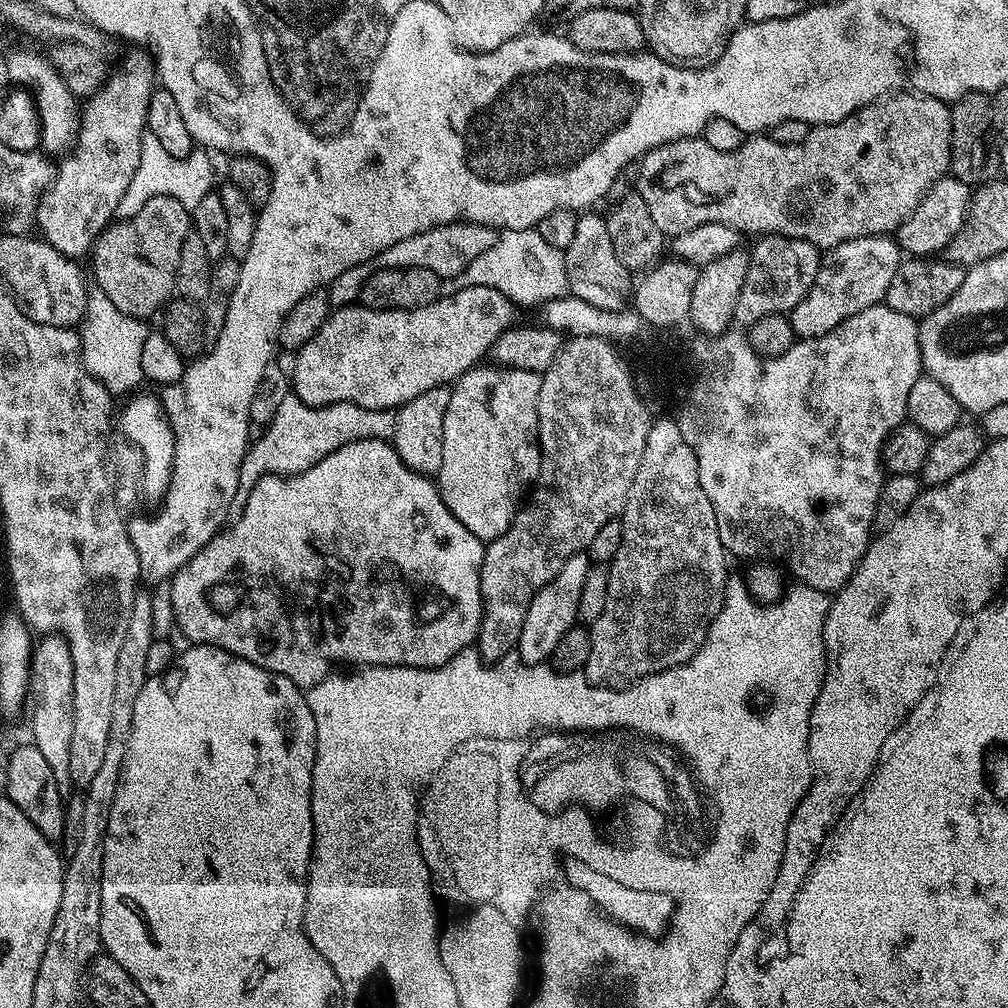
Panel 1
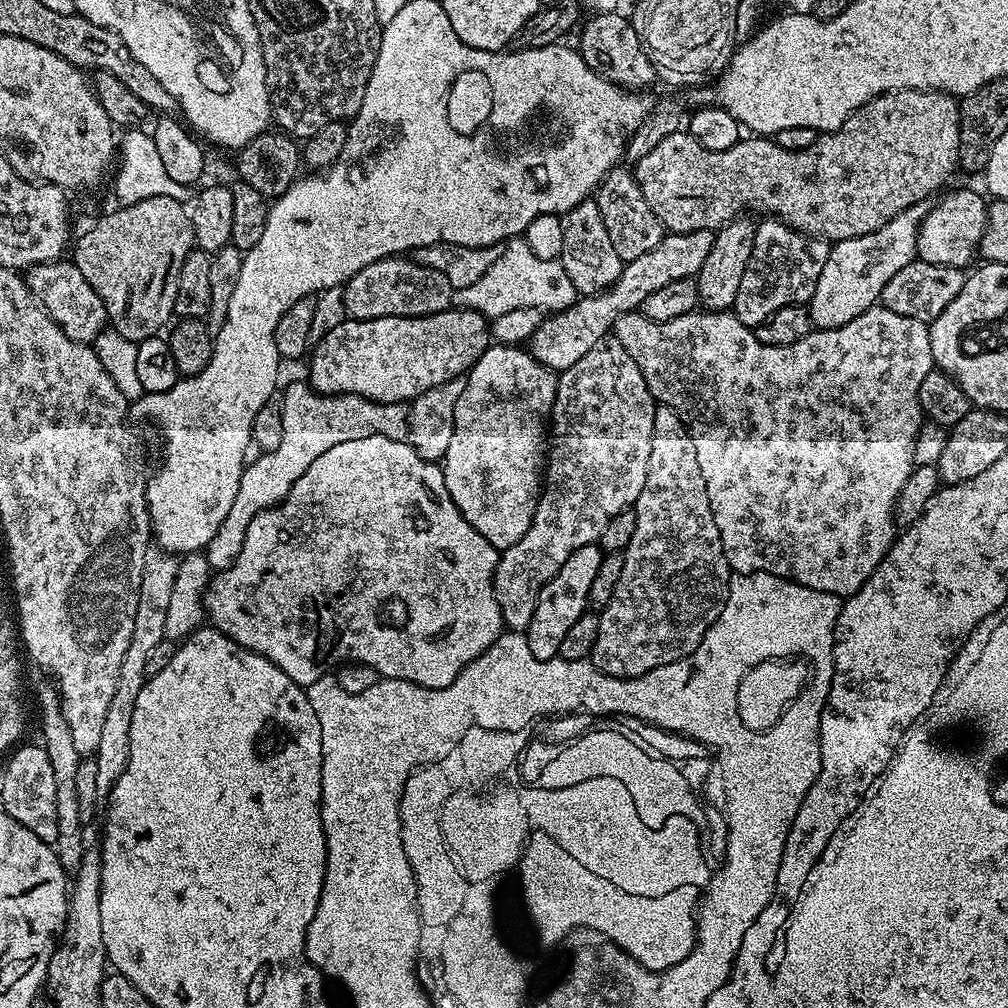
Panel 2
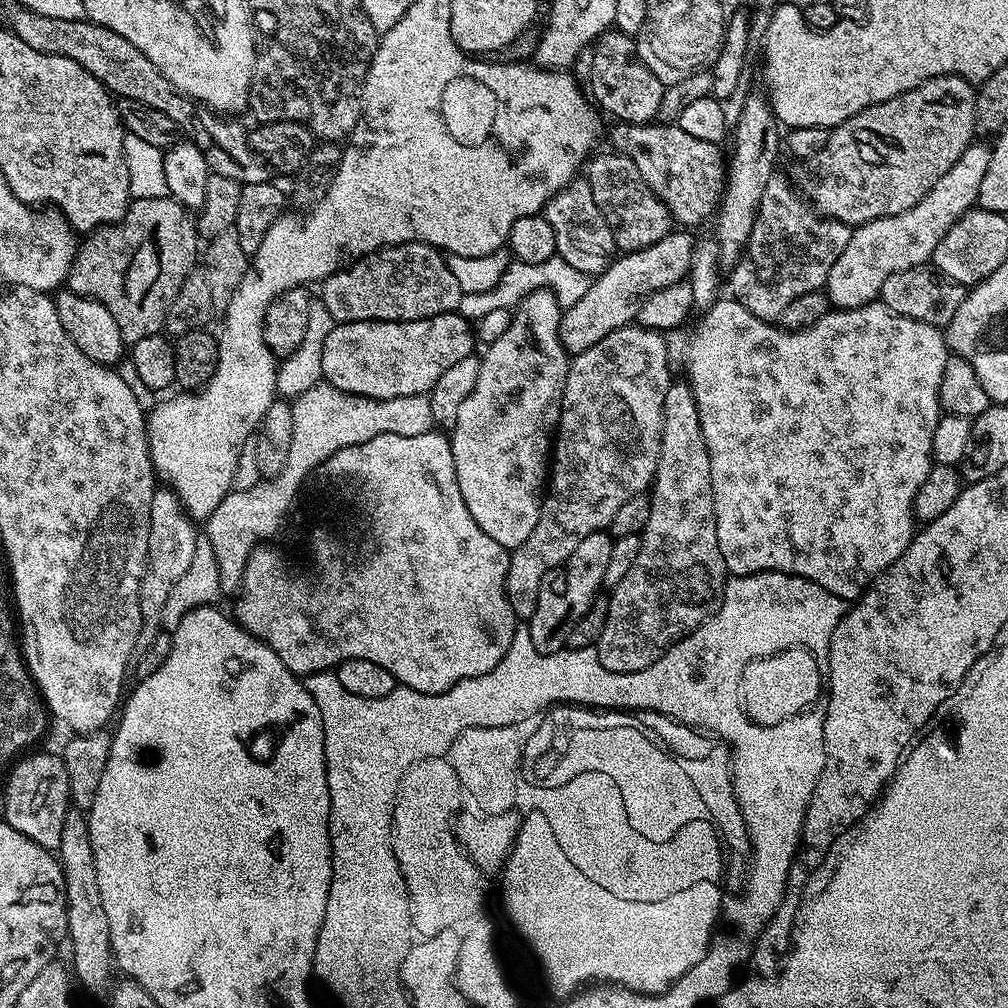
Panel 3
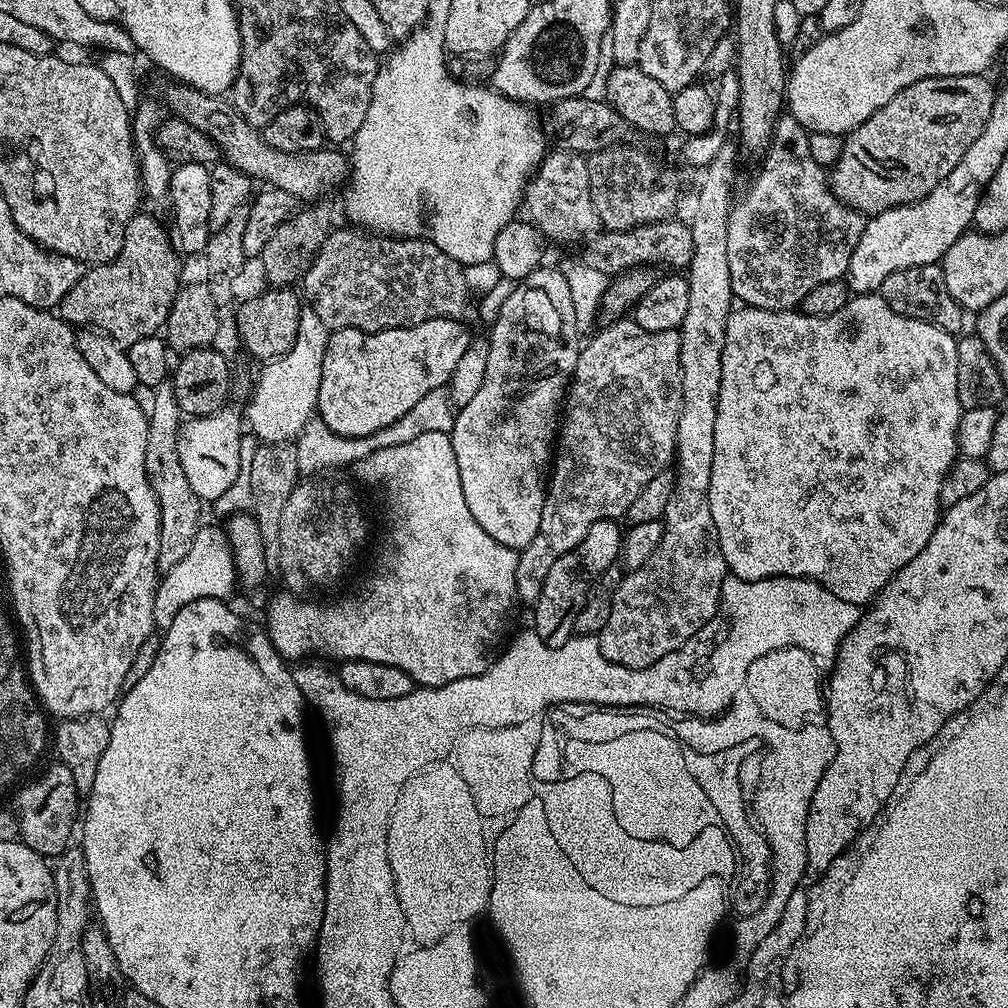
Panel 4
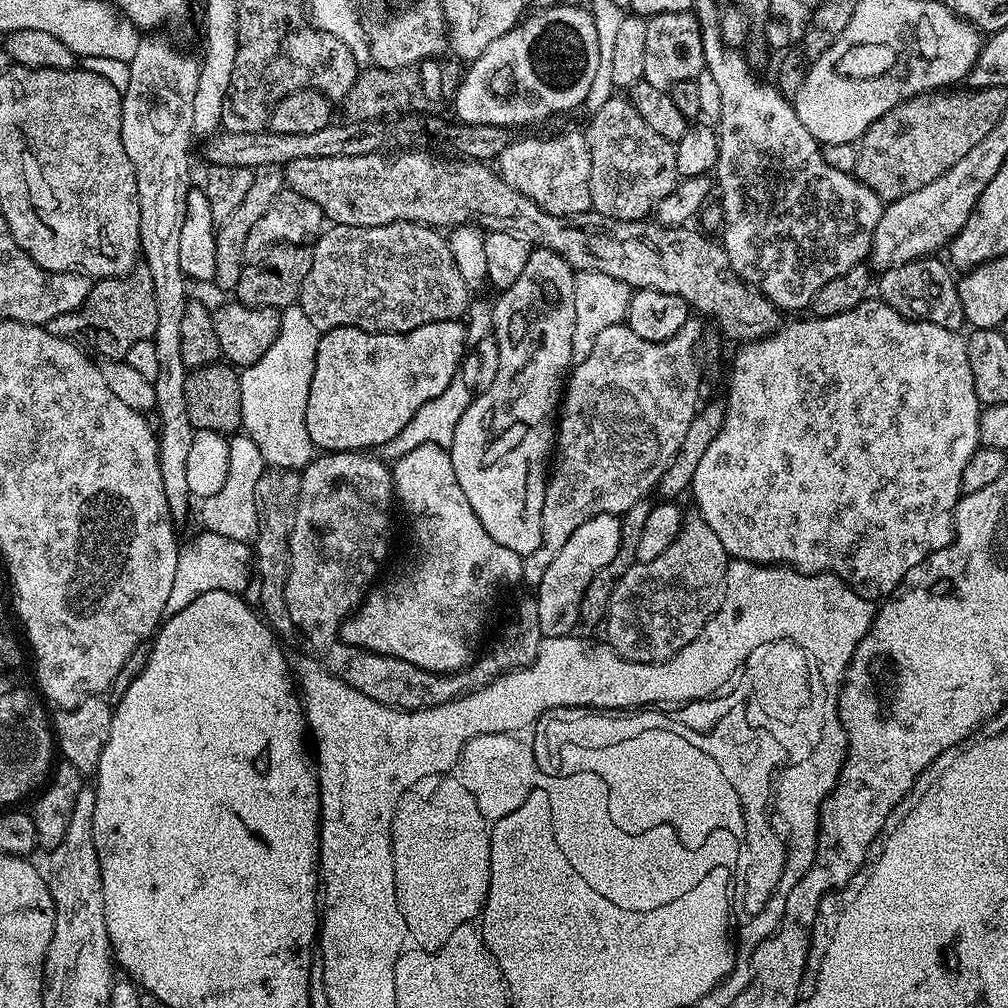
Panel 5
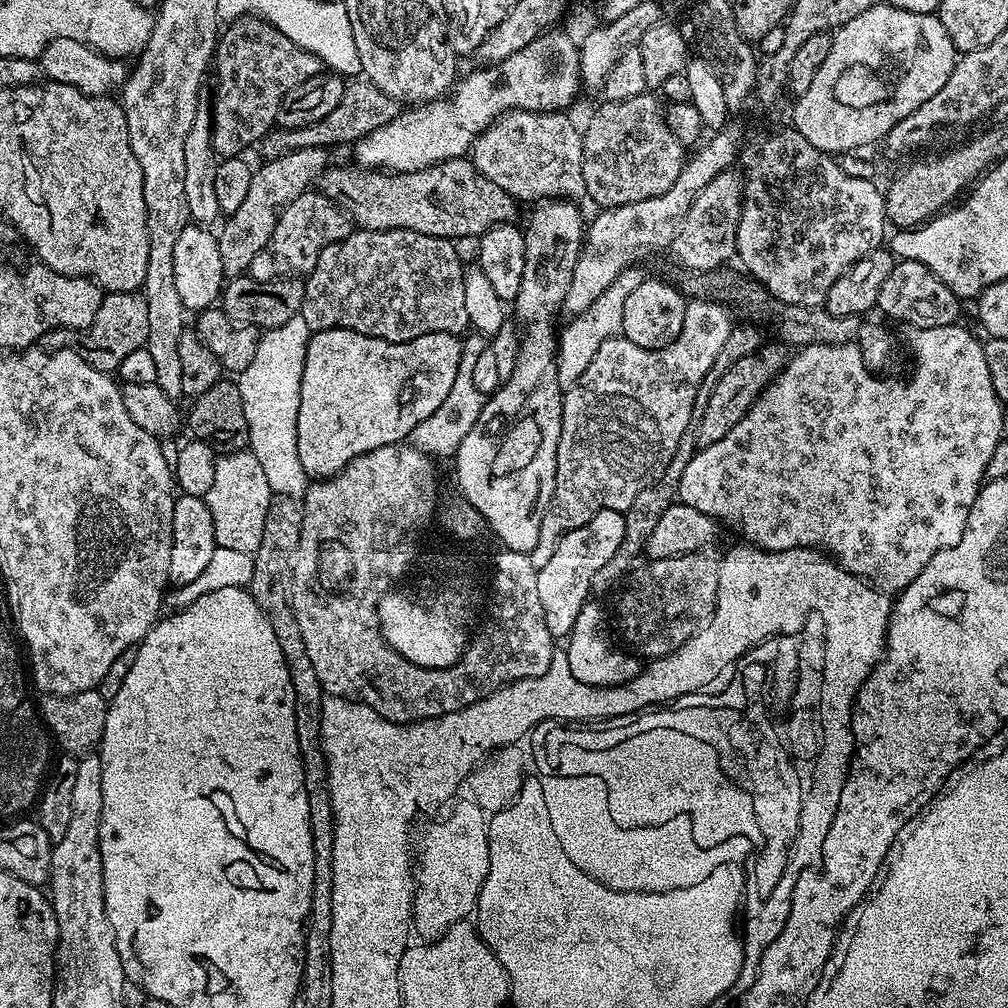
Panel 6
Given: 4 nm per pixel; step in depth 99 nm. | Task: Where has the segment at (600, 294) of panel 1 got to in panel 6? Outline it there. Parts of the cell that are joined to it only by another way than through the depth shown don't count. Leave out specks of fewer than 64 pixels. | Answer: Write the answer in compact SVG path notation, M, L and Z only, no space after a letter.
M563 111L559 112L505 112L499 116L492 125L481 132L476 137L475 142L470 149L470 159L472 165L476 167L486 178L490 178L490 182L494 182L494 186L502 186L502 190L506 190L512 196L516 197L517 201L532 200L531 202L547 202L550 200L566 200L569 202L579 201L579 196L585 195L584 179L582 178L582 150L584 149L584 138L581 129L576 128L574 121L568 117Z

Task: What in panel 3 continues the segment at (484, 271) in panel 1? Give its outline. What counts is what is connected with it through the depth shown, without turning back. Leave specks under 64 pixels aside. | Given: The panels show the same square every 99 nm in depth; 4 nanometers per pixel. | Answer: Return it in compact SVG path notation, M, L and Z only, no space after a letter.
M558 255L551 256L546 262L538 262L537 264L522 262L522 266L514 266L511 263L506 274L502 274L498 286L494 286L494 290L486 290L482 294L466 294L462 297L458 312L465 320L475 322L494 310L515 306L520 301L525 300L532 292L537 292L543 288L554 294L554 298L560 303L561 309L566 309L585 296L589 283L589 276L582 274L582 270L574 270L574 266L570 266L570 262L566 262Z

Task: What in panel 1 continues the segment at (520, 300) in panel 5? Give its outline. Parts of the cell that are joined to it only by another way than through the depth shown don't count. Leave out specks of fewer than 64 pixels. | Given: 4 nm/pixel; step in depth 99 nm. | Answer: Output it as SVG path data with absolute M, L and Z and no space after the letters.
M477 366L475 368L471 368L468 372L463 372L460 379L451 385L452 393L450 394L450 406L446 406L446 418L442 422L442 466L438 473L438 487L440 490L440 497L442 497L446 502L446 506L450 510L450 514L454 514L454 518L458 518L458 522L462 522L462 526L466 526L466 530L470 530L470 534L474 534L478 539L487 542L494 538L498 538L506 532L510 526L510 522L517 514L518 505L525 499L526 493L529 489L535 485L536 476L540 473L540 419L538 418L538 390L542 390L542 382L540 381L541 373L538 372L531 372L530 370L514 370L513 368L501 368L499 366L487 366L488 368L484 367L485 366Z

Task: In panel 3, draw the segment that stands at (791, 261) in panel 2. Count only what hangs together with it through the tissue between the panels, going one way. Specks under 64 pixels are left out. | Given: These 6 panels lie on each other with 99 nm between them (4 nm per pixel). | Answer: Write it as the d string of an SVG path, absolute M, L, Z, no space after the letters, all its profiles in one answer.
M780 174L773 175L766 194L762 194L754 230L750 230L740 261L730 269L731 299L769 322L779 321L783 308L792 299L823 289L830 266L838 262L838 254L846 250L846 242L852 237L849 225L821 216L789 181L788 184Z

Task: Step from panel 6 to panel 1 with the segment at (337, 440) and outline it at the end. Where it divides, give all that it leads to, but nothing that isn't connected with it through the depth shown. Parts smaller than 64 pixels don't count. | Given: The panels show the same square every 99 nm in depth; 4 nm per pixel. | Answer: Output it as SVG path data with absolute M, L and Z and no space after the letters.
M470 286L457 292L442 294L437 300L430 302L430 306L422 306L414 310L378 310L377 308L366 308L359 302L350 304L346 308L337 308L329 315L328 321L317 330L314 338L310 338L310 342L306 342L306 346L302 346L299 352L295 353L296 365L290 368L291 391L303 404L315 408L330 406L331 404L357 404L374 410L399 409L401 404L410 402L410 398L418 398L418 394L426 394L426 390L451 385L460 379L463 372L468 372L471 368L477 367L483 361L480 359L483 356L485 359L489 355L490 349L498 337L507 328L513 327L517 323L516 312L518 312L517 305L513 304L510 298L506 298L506 294L488 286Z

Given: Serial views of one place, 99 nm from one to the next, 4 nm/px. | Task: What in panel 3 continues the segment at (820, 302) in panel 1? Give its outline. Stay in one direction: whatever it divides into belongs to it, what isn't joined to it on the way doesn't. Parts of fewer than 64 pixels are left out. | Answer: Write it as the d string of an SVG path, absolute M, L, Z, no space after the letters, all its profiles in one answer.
M973 142L962 158L958 158L958 162L950 166L950 170L938 178L938 182L934 182L934 190L930 190L930 194L926 194L918 206L910 206L910 210L890 218L878 218L874 222L853 227L846 250L842 250L842 254L838 254L838 262L830 266L828 280L823 286L829 305L836 310L866 306L879 297L882 282L886 282L890 274L927 265L946 230L950 230L950 226L979 201L982 178L986 178L991 157L992 150L987 143Z

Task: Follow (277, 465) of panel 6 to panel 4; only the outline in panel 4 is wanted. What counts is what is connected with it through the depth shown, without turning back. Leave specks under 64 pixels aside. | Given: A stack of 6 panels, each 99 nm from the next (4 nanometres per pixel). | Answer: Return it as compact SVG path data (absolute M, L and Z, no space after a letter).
M301 307L298 338L294 338L294 346L290 346L290 350L277 360L269 360L261 367L264 369L256 380L252 401L248 404L246 424L258 441L266 444L295 441L308 421L313 419L318 402L318 386L322 382L322 358L326 358L329 335L330 330L322 318L318 318L312 308Z

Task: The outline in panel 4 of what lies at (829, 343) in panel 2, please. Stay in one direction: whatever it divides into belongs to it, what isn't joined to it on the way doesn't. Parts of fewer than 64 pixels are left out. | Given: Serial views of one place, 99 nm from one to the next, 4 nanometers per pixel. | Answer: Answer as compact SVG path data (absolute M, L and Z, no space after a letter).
M856 294L856 295L853 295L853 296L852 296L852 297L851 297L851 298L850 298L850 299L848 299L848 301L847 301L847 302L846 302L846 306L842 306L842 310L837 310L837 312L835 312L835 313L834 313L834 314L830 314L830 315L829 315L829 316L827 316L827 317L826 317L826 318L814 318L814 317L813 317L813 316L808 316L808 315L807 315L807 314L806 314L806 313L804 313L804 312L801 312L801 311L799 311L799 310L789 310L789 311L787 311L787 312L775 312L775 311L774 311L774 310L762 310L762 309L761 309L761 308L750 308L750 307L747 307L747 306L736 306L736 307L733 307L733 310L732 310L732 313L730 313L730 315L729 315L729 316L728 316L728 321L727 321L727 322L726 322L726 342L725 342L725 343L724 343L724 349L723 349L723 350L722 350L722 382L721 382L721 383L720 383L720 389L719 389L719 390L718 390L718 398L717 398L717 399L716 399L716 417L715 417L715 418L714 418L714 466L710 466L710 482L709 482L709 483L708 483L708 505L709 505L709 506L710 506L710 518L714 518L714 526L715 526L715 527L716 527L716 533L717 533L717 534L718 534L718 546L719 546L719 547L720 547L720 549L721 549L721 550L722 550L722 558L723 558L723 559L724 559L724 560L725 560L725 562L726 562L726 563L727 563L727 564L728 564L728 571L729 571L729 573L731 573L731 575L734 575L734 576L736 576L736 577L737 577L737 578L739 578L739 579L740 579L740 580L765 580L765 579L766 579L766 578L770 578L770 577L771 577L771 576L802 576L802 577L804 577L804 579L805 579L805 580L816 580L816 581L817 581L817 582L818 582L818 583L819 583L819 584L823 584L823 585L824 585L824 588L825 588L825 589L826 589L826 590L830 590L830 594L838 594L838 598L842 598L842 602L850 602L850 603L851 603L851 604L855 604L855 605L857 605L857 606L867 606L867 605L869 605L869 604L871 604L871 603L872 603L872 601L873 601L873 600L875 600L875 598L876 598L876 595L878 595L878 593L879 593L879 592L880 592L880 591L882 591L882 589L883 589L883 588L885 588L885 586L886 586L886 585L888 585L888 583L889 583L889 582L890 582L890 578L894 578L894 574L895 574L895 573L896 573L896 572L897 572L897 571L898 571L898 570L902 570L902 566L906 566L906 562L910 562L910 558L918 558L918 554L919 554L919 553L920 553L920 551L921 551L921 550L922 550L922 546L926 546L926 542L930 542L930 538L931 538L931 537L932 537L932 535L933 535L933 534L934 534L934 530L935 530L935 529L936 529L936 523L938 523L938 521L939 521L939 520L940 520L940 518L941 518L941 515L942 515L942 509L941 509L941 506L940 506L940 491L941 491L941 490L942 490L942 482L943 482L943 481L944 481L944 479L945 479L945 478L946 478L946 474L947 474L947 473L948 473L948 471L949 471L949 470L950 470L950 469L952 469L952 465L953 465L953 464L955 464L955 463L956 463L956 461L957 461L957 459L958 459L958 453L957 453L957 451L956 451L956 435L957 435L957 434L958 434L958 426L959 426L959 425L960 425L960 414L961 414L961 411L962 411L962 409L961 409L961 406L960 406L960 399L959 399L959 398L958 398L958 350L957 350L957 349L956 349L956 341L957 341L957 337L956 337L956 336L955 336L955 335L953 335L953 333L951 333L951 332L947 332L947 331L946 331L946 330L942 330L942 329L941 329L941 328L939 328L939 327L938 327L938 326L934 326L934 325L933 325L933 324L931 324L931 323L930 323L930 322L922 322L922 321L921 321L921 320L915 320L915 319L914 319L914 318L906 318L906 317L905 317L905 316L903 316L903 315L902 315L902 314L898 314L898 313L897 313L897 312L895 312L895 311L894 311L894 310L890 310L890 306L886 306L886 302L885 302L885 301L884 301L884 300L883 300L883 298L882 298L882 297L880 297L880 295L879 295L879 294Z

